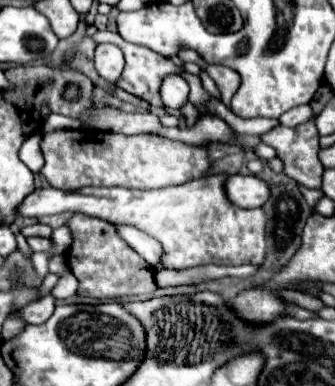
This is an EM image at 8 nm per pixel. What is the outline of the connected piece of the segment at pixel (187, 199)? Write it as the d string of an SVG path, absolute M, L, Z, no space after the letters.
M208 174L180 186L158 190L90 186L76 192L64 192L56 188L40 188L30 192L28 198L20 202L18 216L42 218L60 212L82 212L112 224L132 224L162 244L162 268L190 268L200 264L262 264L266 256L264 210L236 208L224 192L224 180L228 180L228 174Z

